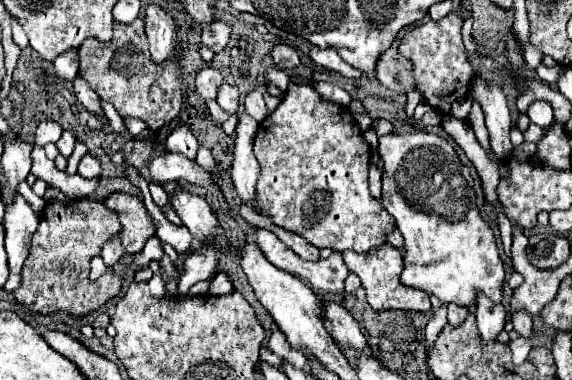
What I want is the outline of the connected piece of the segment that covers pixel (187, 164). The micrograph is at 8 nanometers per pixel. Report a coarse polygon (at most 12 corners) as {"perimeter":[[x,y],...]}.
{"perimeter":[[178,153],[150,163],[152,181],[214,185],[214,175]]}

